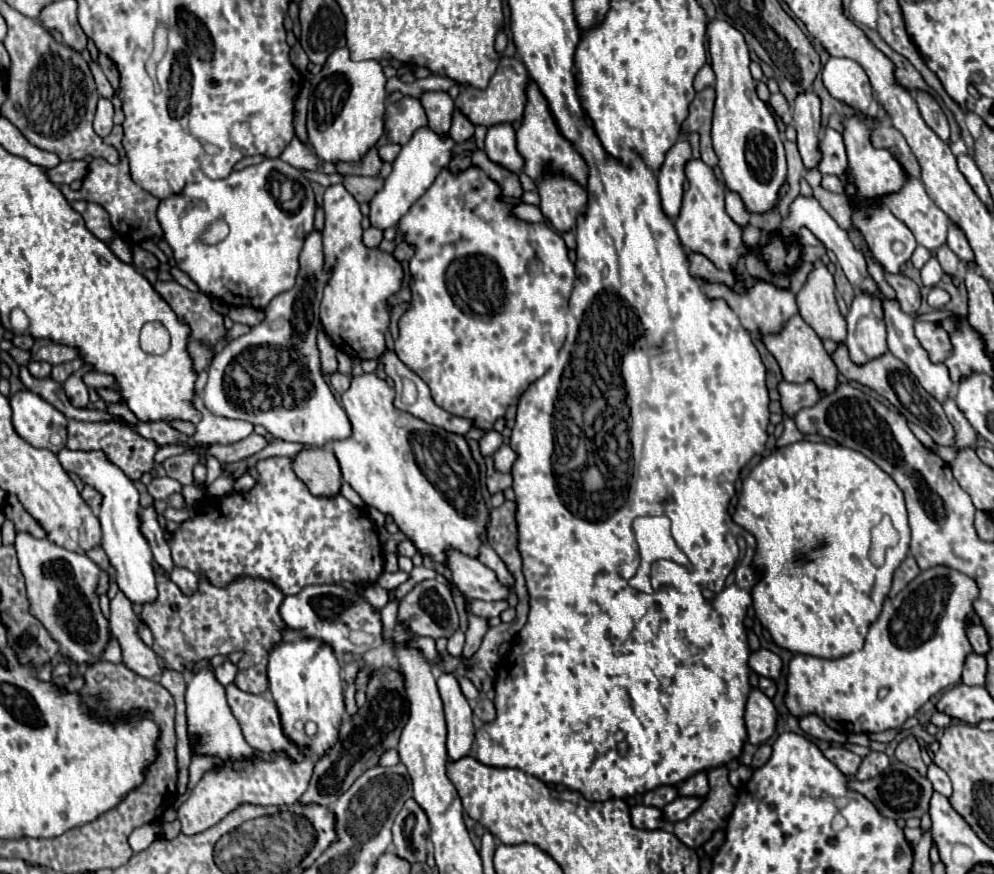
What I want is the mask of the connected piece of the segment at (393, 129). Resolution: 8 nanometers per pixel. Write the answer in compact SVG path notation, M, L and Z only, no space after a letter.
M404 97L396 103L386 105L386 133L392 143L406 145L410 135L418 131L418 127L426 127L428 119L424 107L414 97Z

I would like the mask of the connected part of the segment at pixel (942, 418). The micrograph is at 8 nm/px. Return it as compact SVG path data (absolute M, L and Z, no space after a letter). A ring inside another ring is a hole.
M842 343L842 345L838 347L838 351L832 355L832 359L834 359L838 371L840 371L844 377L848 377L850 381L858 381L860 385L864 385L864 387L876 391L878 395L882 395L882 397L884 397L886 401L890 401L910 423L922 427L922 429L934 439L936 445L944 445L944 447L952 447L952 445L954 445L956 433L954 433L952 423L946 419L946 413L944 413L942 405L940 405L928 391L924 391L924 389L920 387L920 383L914 379L914 375L910 375L910 369L908 369L898 357L894 357L894 355L890 355L890 353L884 353L882 357L878 357L878 359L874 359L874 361L870 361L870 363L858 367L858 365L854 365L854 363L850 361L848 349L846 349L846 345Z

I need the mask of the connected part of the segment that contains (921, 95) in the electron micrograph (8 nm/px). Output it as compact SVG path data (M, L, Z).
M916 89L914 91L914 99L918 103L918 109L924 117L924 121L936 131L936 135L944 141L950 143L950 129L948 129L948 121L946 121L946 115L944 111L940 109L940 105L936 103L936 99L932 95L928 95L926 91L920 91Z

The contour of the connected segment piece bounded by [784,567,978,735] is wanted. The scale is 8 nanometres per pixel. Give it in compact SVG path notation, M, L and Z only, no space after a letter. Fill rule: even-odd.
M932 567L922 571L914 581L908 583L894 599L886 599L880 617L870 625L864 647L840 659L818 659L812 655L794 655L788 663L786 697L788 711L802 719L806 715L818 715L828 727L850 735L850 733L880 733L888 729L900 729L906 719L914 717L916 711L938 691L958 685L966 655L972 651L966 637L966 617L974 617L972 601L978 597L978 587L968 575L950 567ZM888 689L886 697L880 699L878 691Z

